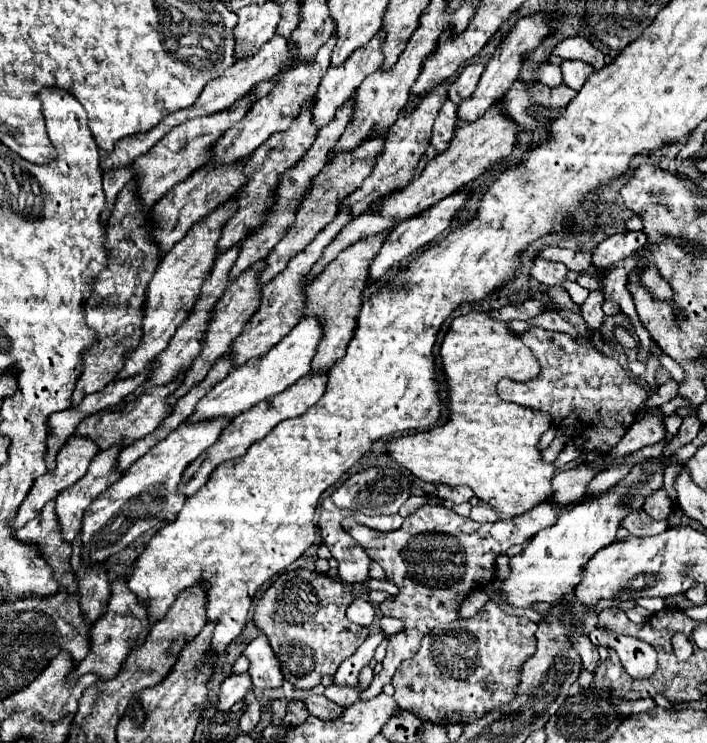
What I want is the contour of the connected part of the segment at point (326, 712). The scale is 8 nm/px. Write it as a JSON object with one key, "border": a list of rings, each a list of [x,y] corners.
{"border":[[[309,695],[309,697],[303,697],[303,699],[297,699],[303,703],[303,707],[313,715],[313,717],[319,717],[319,719],[335,719],[341,715],[341,707],[335,705],[333,701],[329,701],[325,695]]]}

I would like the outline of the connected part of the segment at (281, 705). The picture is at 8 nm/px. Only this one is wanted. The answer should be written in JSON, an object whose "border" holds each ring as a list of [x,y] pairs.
{"border":[[[275,699],[273,703],[271,703],[271,715],[273,715],[273,725],[275,727],[279,727],[279,725],[283,725],[283,717],[285,717],[285,713],[287,713],[287,707],[289,707],[289,699]]]}

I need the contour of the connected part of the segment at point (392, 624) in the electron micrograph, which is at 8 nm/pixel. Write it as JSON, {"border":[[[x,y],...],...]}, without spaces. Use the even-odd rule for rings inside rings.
{"border":[[[381,617],[379,625],[381,625],[381,629],[385,631],[385,635],[387,635],[387,637],[391,637],[391,635],[393,635],[393,633],[397,633],[397,631],[401,631],[401,627],[403,627],[397,619],[391,619],[391,617]]]}

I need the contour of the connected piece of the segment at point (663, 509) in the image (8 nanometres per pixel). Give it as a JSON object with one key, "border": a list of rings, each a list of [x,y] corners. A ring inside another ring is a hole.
{"border":[[[661,489],[661,491],[655,491],[653,495],[649,495],[645,499],[643,511],[653,519],[667,519],[667,515],[671,513],[671,501],[667,497],[667,491]]]}

